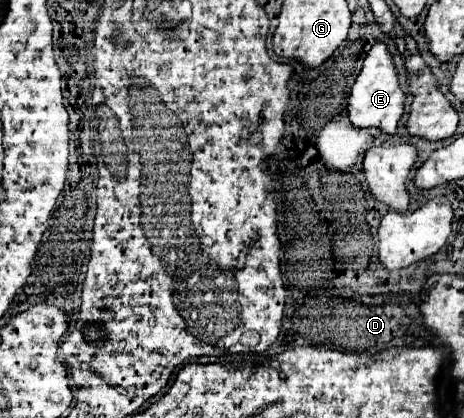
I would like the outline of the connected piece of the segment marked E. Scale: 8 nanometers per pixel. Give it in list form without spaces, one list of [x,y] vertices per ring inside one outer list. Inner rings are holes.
[[[375,43],[367,53],[363,69],[351,89],[347,109],[349,109],[351,123],[355,123],[357,127],[379,127],[385,133],[391,135],[397,133],[399,119],[405,111],[405,93],[399,85],[399,73],[393,63],[393,55],[385,43]]]

